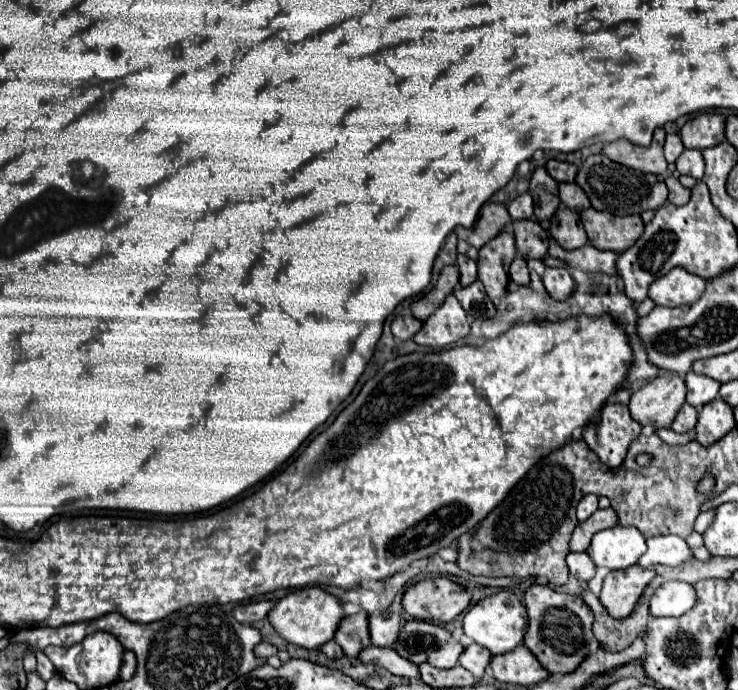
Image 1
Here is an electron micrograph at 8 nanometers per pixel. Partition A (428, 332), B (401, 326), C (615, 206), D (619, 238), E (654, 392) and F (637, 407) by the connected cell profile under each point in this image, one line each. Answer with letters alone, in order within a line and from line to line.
A
B
C
D
E F

